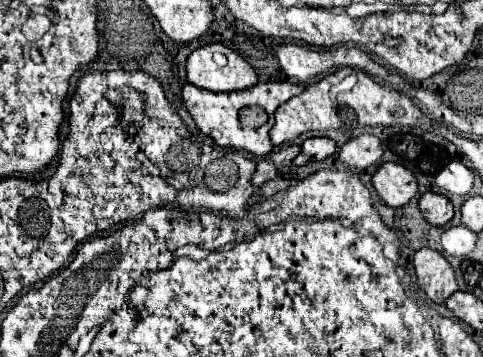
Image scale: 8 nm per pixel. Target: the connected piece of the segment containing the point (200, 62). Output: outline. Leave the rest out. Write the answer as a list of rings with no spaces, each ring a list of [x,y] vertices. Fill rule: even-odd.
[[[209,43],[195,49],[187,57],[185,69],[187,83],[213,93],[247,89],[259,81],[249,63],[221,43]]]

